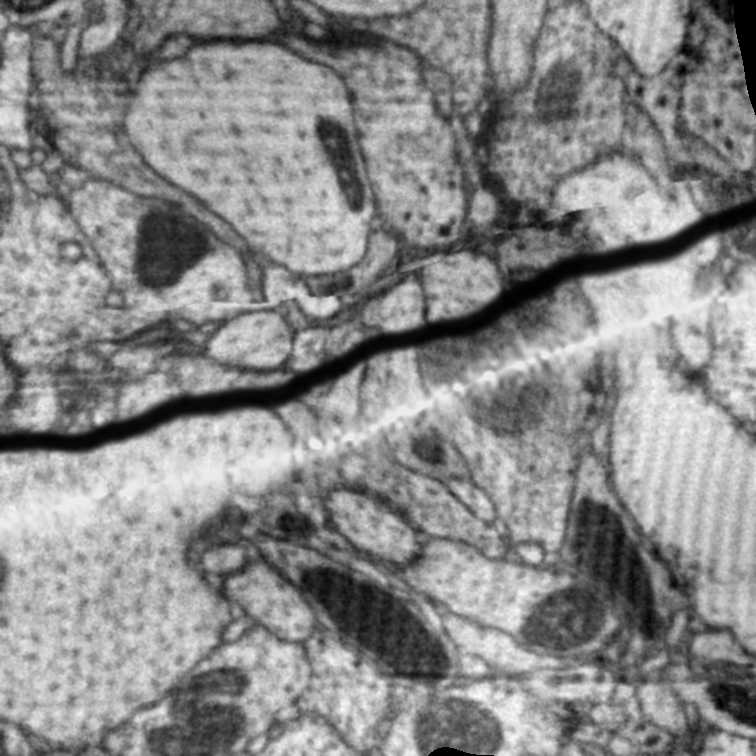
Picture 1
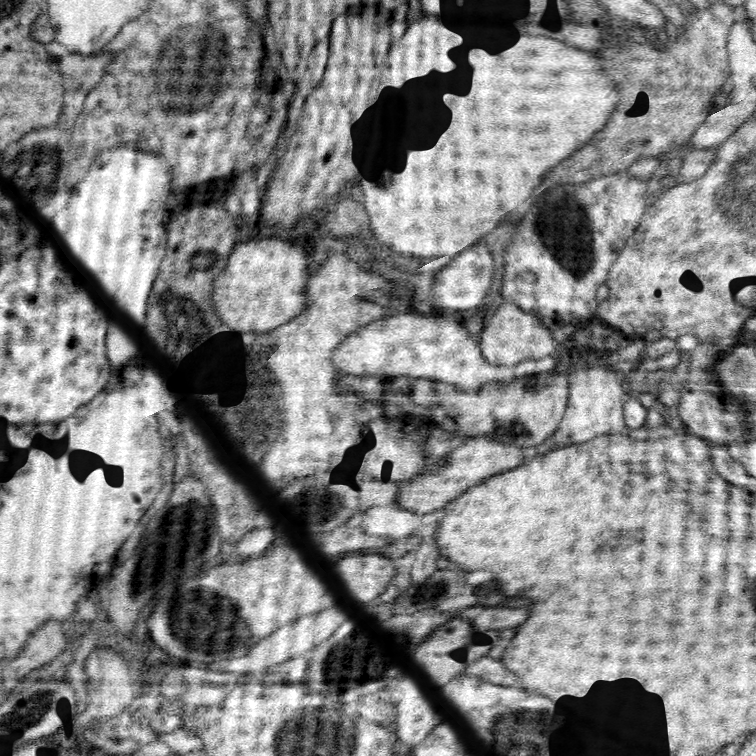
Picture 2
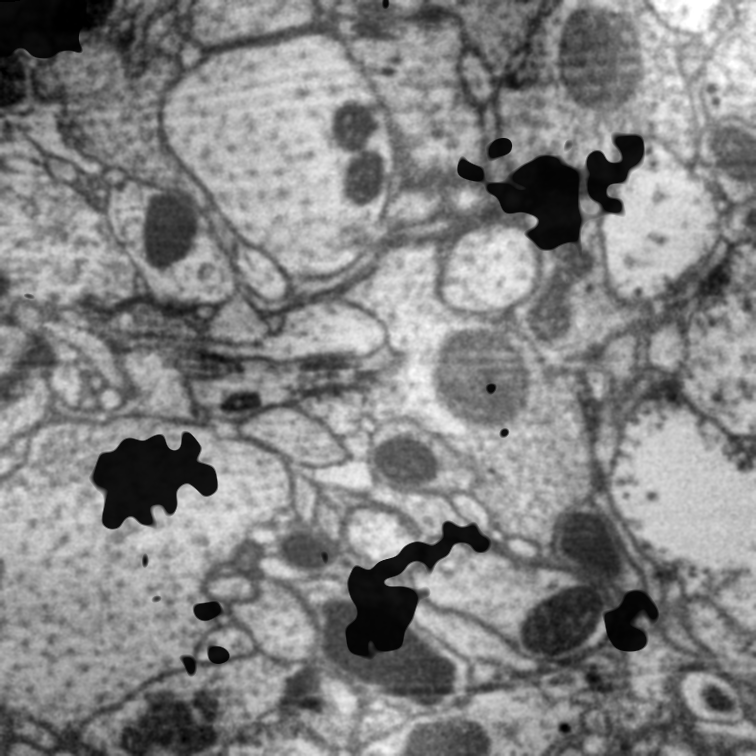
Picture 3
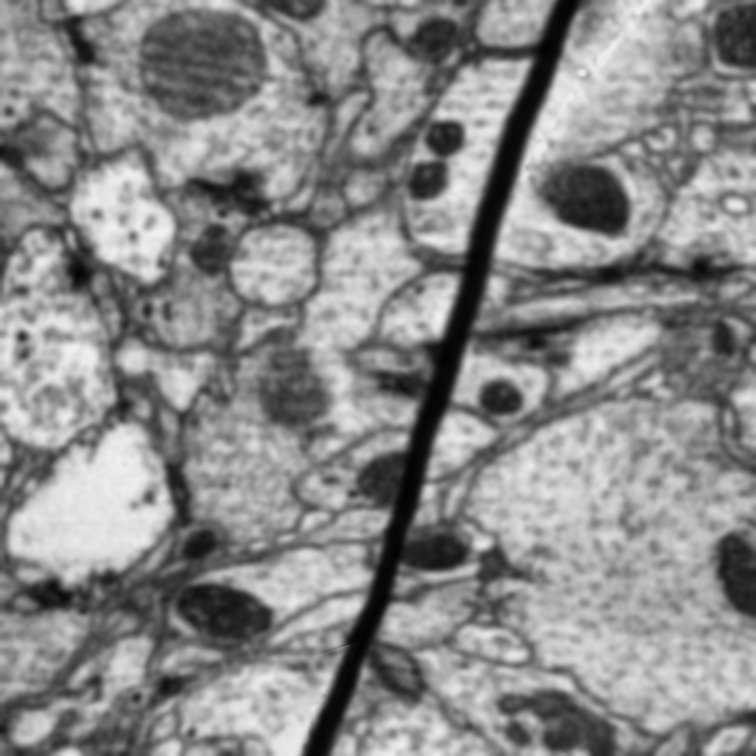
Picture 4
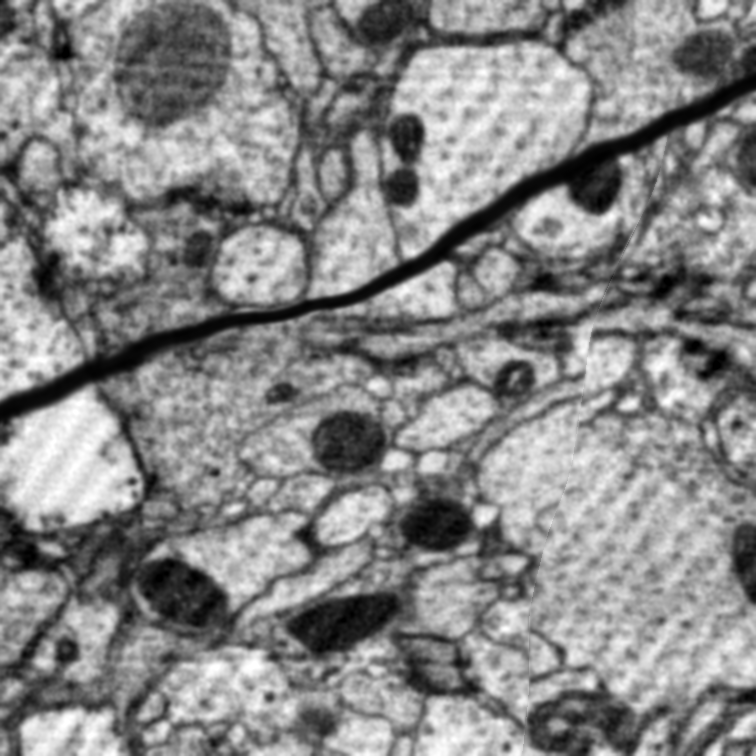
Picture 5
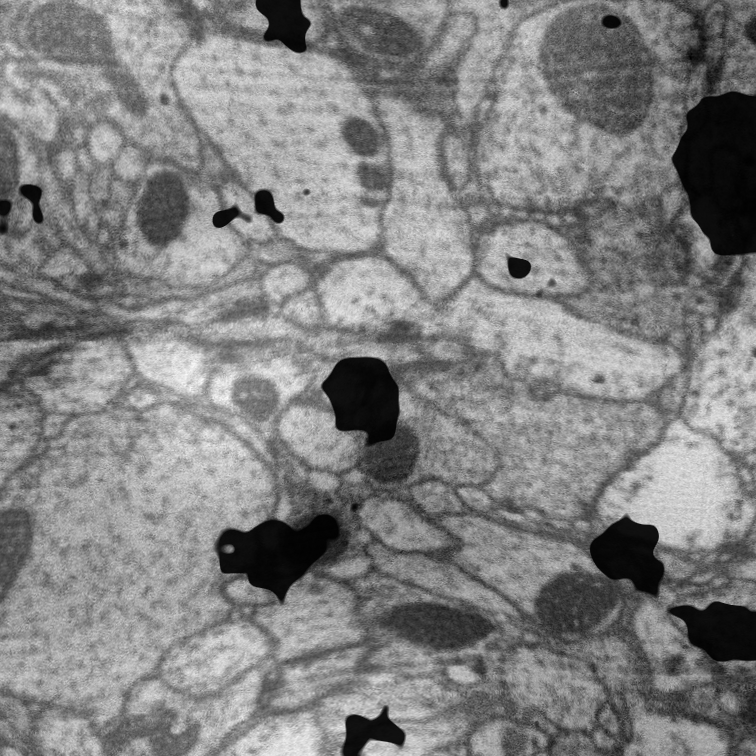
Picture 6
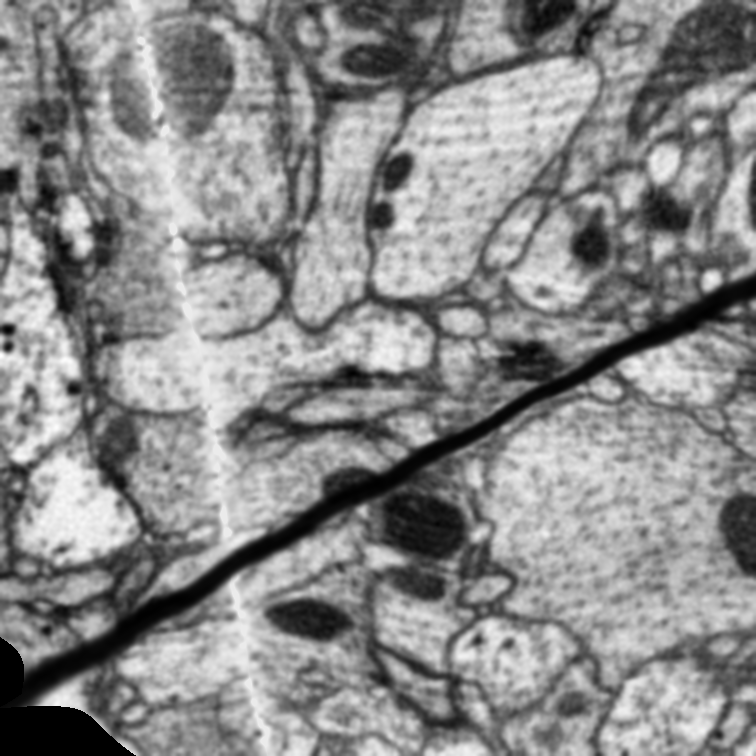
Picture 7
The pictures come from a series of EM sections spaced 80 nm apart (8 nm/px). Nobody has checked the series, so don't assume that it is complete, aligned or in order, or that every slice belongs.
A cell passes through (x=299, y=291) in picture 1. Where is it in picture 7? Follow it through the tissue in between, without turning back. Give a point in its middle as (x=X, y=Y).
(x=505, y=246)

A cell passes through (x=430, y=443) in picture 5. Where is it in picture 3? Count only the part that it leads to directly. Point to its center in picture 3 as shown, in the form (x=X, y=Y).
(x=306, y=439)

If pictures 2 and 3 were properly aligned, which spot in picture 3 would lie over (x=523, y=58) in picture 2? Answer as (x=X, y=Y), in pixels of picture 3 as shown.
(x=206, y=86)

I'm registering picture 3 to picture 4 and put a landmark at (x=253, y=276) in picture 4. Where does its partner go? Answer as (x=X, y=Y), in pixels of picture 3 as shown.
(x=519, y=276)

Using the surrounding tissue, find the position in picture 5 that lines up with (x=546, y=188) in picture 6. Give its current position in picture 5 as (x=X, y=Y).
(x=232, y=187)

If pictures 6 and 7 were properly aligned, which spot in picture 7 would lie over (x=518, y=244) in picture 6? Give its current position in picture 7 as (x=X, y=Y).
(x=252, y=282)

